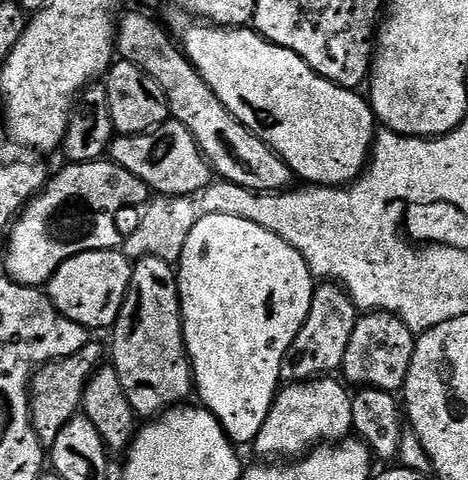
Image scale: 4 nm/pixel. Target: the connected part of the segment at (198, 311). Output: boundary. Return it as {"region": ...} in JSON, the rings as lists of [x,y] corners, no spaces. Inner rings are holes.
{"region":[[[200,214],[199,220],[193,225],[193,233],[189,233],[189,241],[185,241],[185,253],[181,253],[177,264],[179,277],[179,304],[183,310],[183,340],[187,346],[187,355],[191,358],[191,374],[193,387],[197,392],[198,402],[217,417],[217,421],[225,429],[225,433],[236,445],[254,444],[257,433],[261,433],[261,425],[265,425],[265,417],[269,417],[269,409],[273,405],[277,392],[281,387],[279,374],[285,353],[289,345],[301,333],[301,325],[305,325],[305,317],[309,317],[309,305],[313,301],[313,293],[317,286],[317,280],[311,274],[309,265],[305,265],[305,257],[289,245],[277,233],[269,233],[261,225],[257,225],[248,219],[233,217],[232,215],[205,215]]]}

